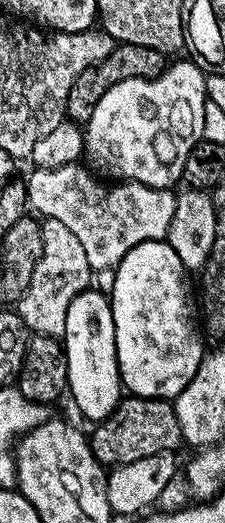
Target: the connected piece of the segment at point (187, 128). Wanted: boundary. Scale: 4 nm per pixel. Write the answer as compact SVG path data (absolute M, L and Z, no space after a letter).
M180 60L173 68L172 65L165 67L164 73L154 80L127 80L118 82L118 86L110 86L110 90L102 94L102 102L94 106L94 114L84 128L84 156L87 163L93 169L101 168L105 177L120 182L171 189L172 183L183 177L186 158L204 134L206 76L197 68L188 60Z

